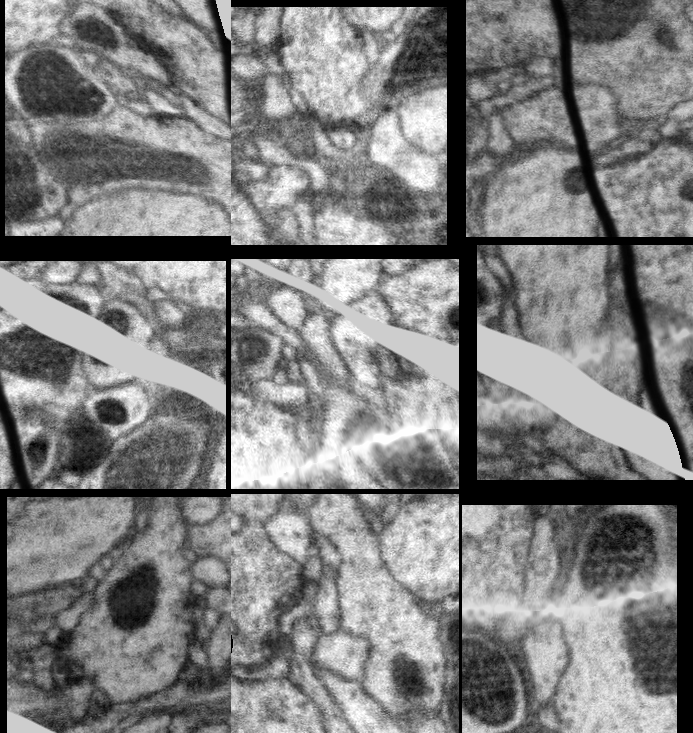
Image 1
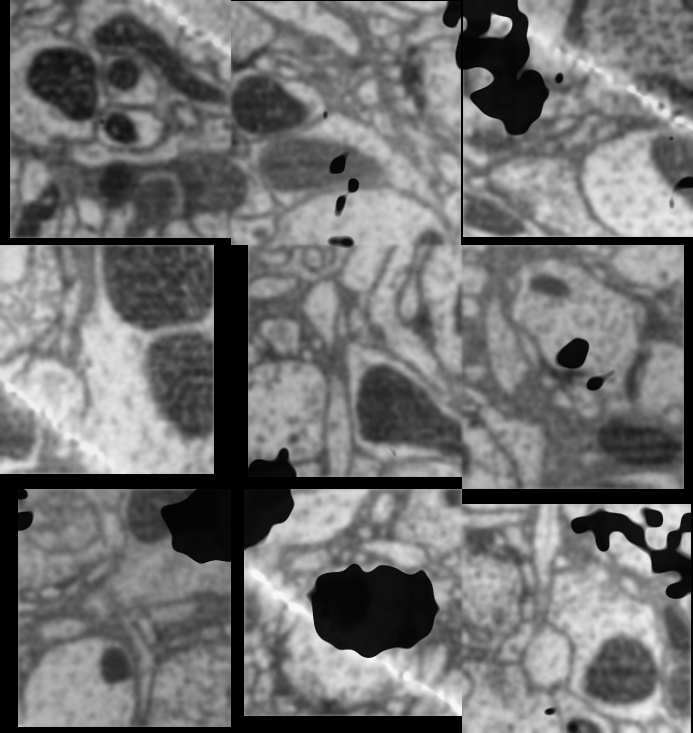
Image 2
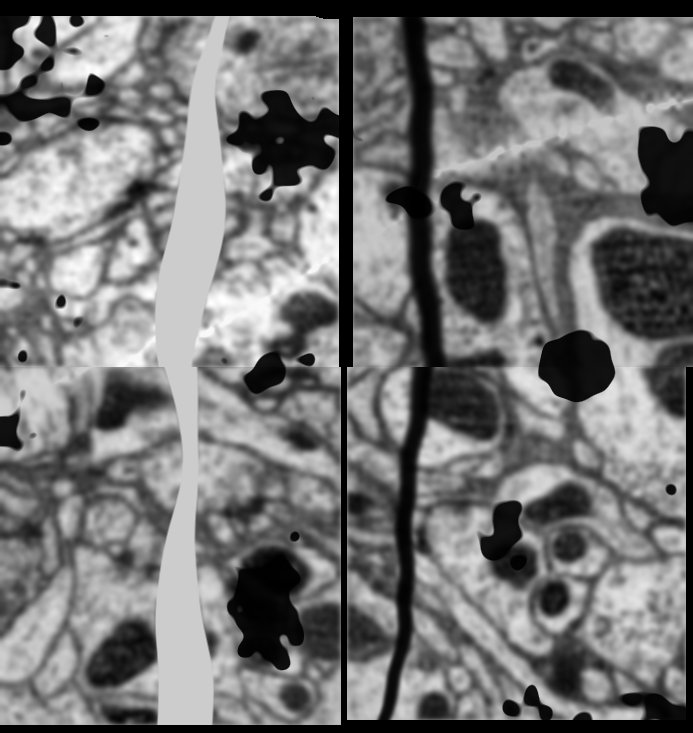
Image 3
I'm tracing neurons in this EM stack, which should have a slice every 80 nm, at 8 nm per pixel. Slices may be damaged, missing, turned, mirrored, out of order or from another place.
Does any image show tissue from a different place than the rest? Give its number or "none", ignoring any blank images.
none

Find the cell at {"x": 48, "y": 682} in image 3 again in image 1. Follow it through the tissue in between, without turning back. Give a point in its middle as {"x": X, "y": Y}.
{"x": 346, "y": 653}

